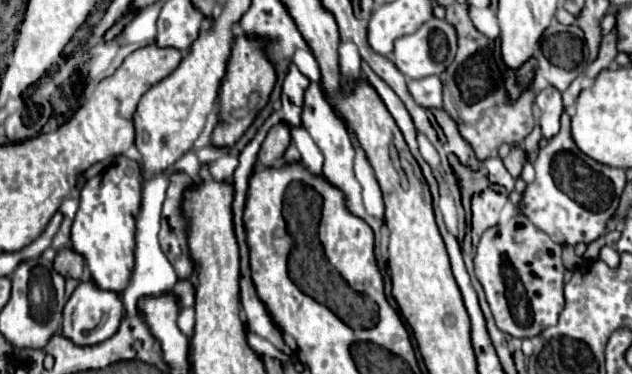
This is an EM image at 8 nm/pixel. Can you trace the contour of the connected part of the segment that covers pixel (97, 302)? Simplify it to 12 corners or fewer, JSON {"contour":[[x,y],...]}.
{"contour":[[80,283],[64,307],[62,335],[96,345],[122,321],[122,299]]}

